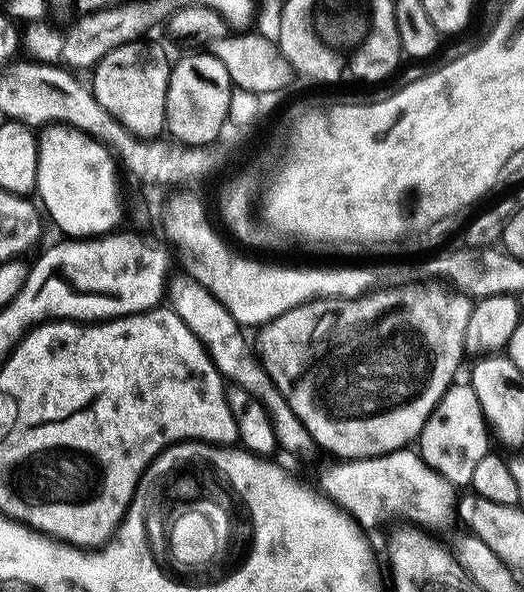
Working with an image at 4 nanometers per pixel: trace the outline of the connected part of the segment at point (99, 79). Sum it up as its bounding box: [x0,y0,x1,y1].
[92,40,172,140]

